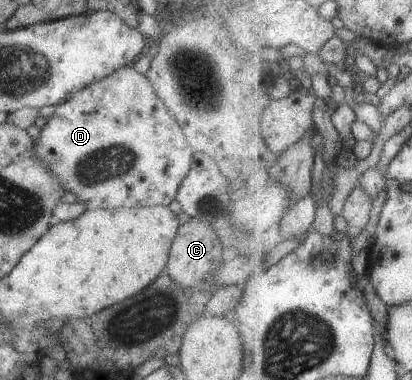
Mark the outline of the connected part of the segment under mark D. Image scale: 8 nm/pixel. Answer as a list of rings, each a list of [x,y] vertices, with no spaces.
[[[133,64],[125,66],[125,68],[119,68],[117,72],[113,72],[113,75],[107,76],[107,78],[103,78],[99,82],[93,82],[91,86],[87,86],[87,88],[80,92],[75,92],[73,96],[69,96],[67,100],[57,105],[53,116],[48,118],[47,124],[41,129],[41,134],[39,134],[39,138],[35,143],[35,156],[57,176],[57,180],[61,182],[61,186],[65,188],[65,191],[75,194],[80,203],[84,203],[87,209],[121,209],[154,205],[168,206],[173,200],[176,201],[177,192],[183,180],[185,180],[185,176],[189,174],[189,168],[193,164],[194,156],[191,150],[191,146],[187,143],[184,129],[173,119],[173,116],[167,111],[165,104],[156,96],[156,92],[153,92],[153,88],[151,88],[151,84],[146,76],[139,74]]]

